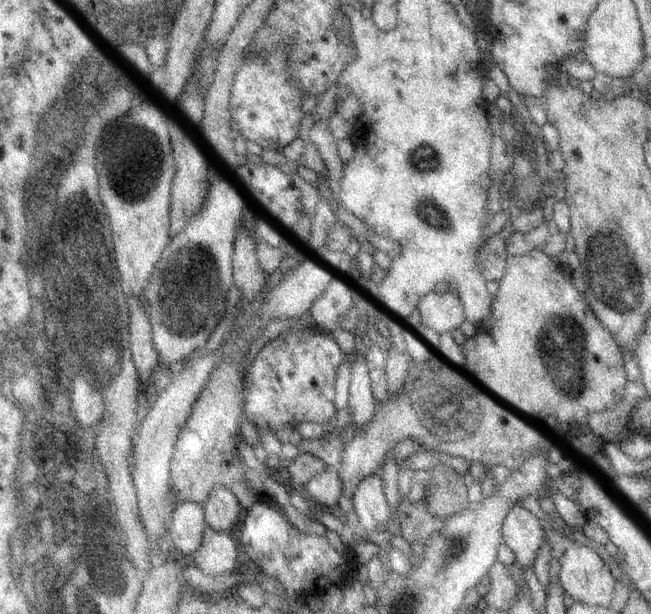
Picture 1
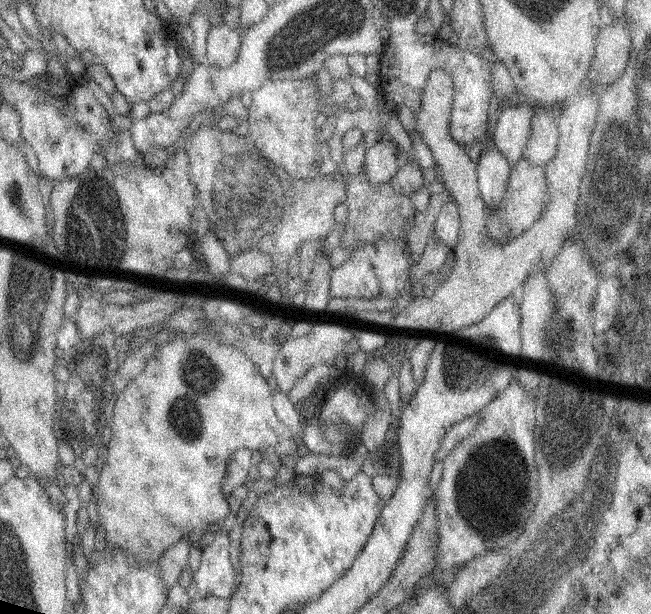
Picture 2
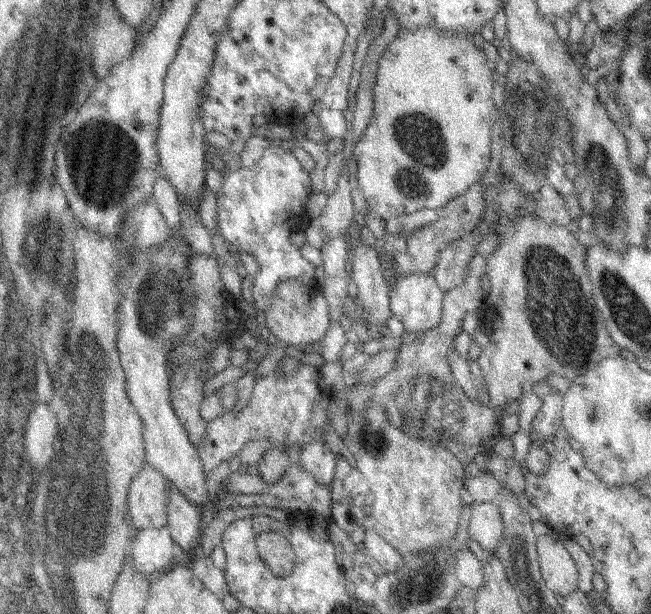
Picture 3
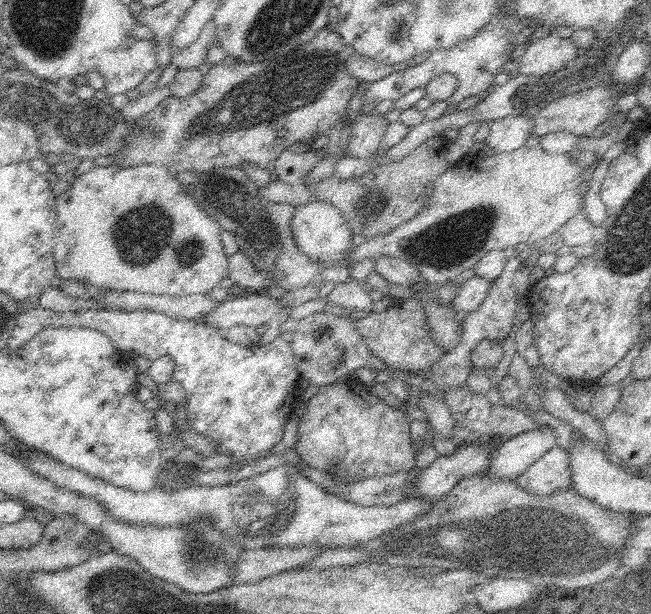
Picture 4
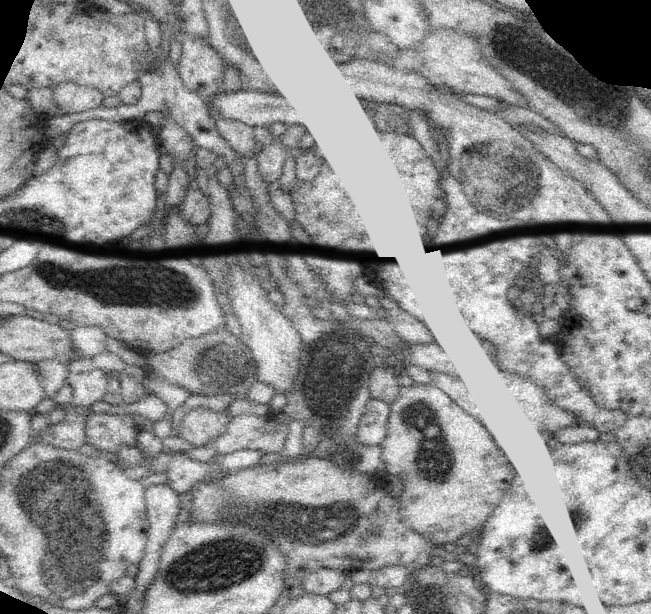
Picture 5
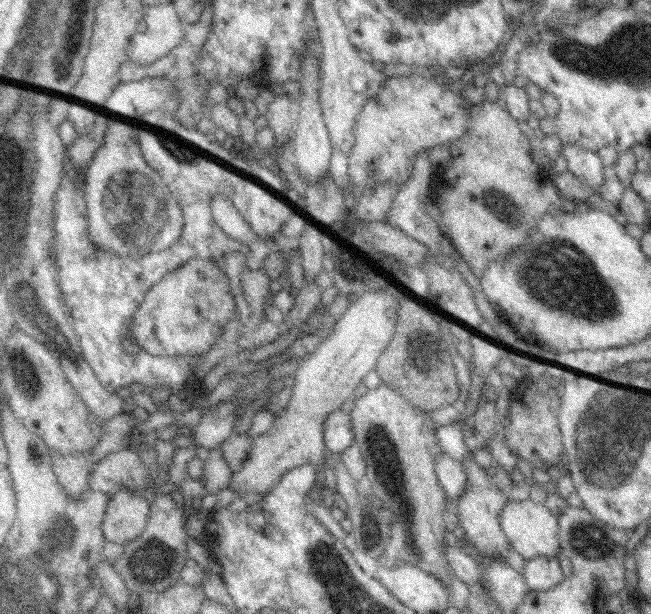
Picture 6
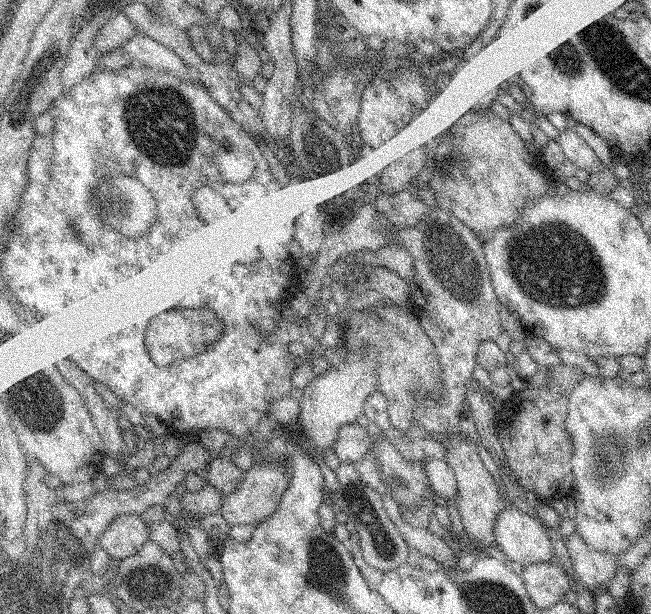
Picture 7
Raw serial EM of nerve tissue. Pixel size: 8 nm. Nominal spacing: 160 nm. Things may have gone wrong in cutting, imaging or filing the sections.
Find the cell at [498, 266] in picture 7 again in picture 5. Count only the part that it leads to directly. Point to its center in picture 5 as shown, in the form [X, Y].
[212, 578]

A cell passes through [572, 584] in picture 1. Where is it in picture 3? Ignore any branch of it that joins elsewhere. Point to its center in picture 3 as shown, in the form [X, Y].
[560, 571]

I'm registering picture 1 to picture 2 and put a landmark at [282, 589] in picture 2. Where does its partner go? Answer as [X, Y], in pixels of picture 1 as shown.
[267, 30]

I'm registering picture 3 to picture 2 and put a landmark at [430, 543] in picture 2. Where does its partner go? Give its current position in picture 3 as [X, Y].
[154, 103]

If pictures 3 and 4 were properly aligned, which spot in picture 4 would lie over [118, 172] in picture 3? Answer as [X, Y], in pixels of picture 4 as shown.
[215, 529]

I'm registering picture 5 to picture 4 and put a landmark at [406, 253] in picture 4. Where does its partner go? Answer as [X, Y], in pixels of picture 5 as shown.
[211, 306]

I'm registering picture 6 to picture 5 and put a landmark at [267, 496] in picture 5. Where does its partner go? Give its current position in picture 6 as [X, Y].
[512, 282]

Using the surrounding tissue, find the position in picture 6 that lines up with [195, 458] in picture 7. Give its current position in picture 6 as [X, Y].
[190, 440]

